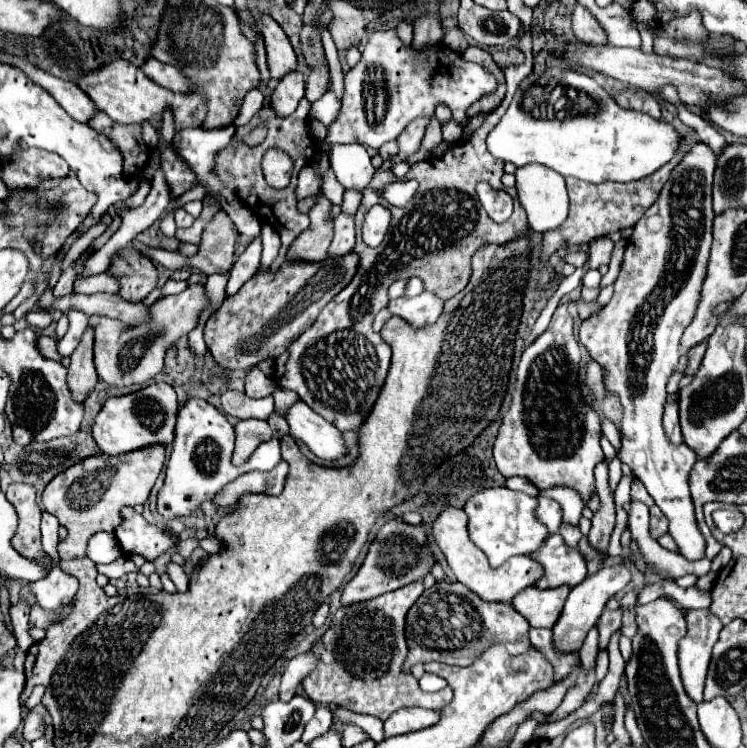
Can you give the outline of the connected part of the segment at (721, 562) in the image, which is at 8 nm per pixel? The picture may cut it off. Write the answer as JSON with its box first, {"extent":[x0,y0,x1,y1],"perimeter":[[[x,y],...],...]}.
{"extent":[709,547,731,573],"perimeter":[[[723,547],[723,549],[719,551],[719,555],[711,561],[711,569],[709,569],[709,573],[719,573],[729,561],[731,561],[731,549]]]}

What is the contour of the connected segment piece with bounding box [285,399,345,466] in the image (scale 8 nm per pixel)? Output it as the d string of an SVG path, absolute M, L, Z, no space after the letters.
M303 399L295 401L285 411L285 419L291 427L291 437L307 443L307 447L317 455L321 465L331 466L331 463L345 455L341 431L329 421L321 419L321 415L317 415Z

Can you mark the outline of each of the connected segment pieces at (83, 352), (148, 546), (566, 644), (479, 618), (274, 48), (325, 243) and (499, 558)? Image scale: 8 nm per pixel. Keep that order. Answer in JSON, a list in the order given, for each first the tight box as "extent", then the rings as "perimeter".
[{"extent":[67,327,97,401],"perimeter":[[[87,327],[87,331],[81,337],[81,343],[77,345],[77,349],[71,355],[67,381],[69,381],[69,389],[73,391],[73,397],[77,397],[77,401],[85,401],[97,383],[97,369],[93,363],[93,341],[95,341],[93,329]]]},{"extent":[115,509,177,561],"perimeter":[[[125,509],[123,523],[115,529],[115,535],[125,555],[139,553],[147,561],[153,561],[177,543],[177,535],[149,525],[135,509]]]},{"extent":[553,565,631,655],"perimeter":[[[613,565],[613,567],[603,567],[599,569],[595,575],[589,575],[581,585],[573,587],[567,603],[563,607],[563,613],[559,617],[559,621],[553,627],[553,649],[557,655],[567,655],[567,653],[577,653],[589,633],[589,629],[597,623],[597,619],[601,617],[605,603],[609,597],[613,597],[617,591],[621,591],[631,579],[631,573],[627,567],[623,565]]]},{"extent":[403,581,531,673],"perimeter":[[[441,581],[431,589],[425,589],[423,595],[413,603],[413,609],[407,613],[405,637],[409,653],[403,663],[403,671],[411,673],[413,665],[429,661],[471,665],[485,649],[505,643],[511,643],[509,651],[513,655],[521,655],[531,645],[527,631],[529,623],[509,603],[491,603],[457,581]]]},{"extent":[261,15,297,79],"perimeter":[[[263,15],[261,33],[265,39],[265,47],[267,47],[267,63],[271,69],[271,77],[281,79],[287,73],[297,71],[295,49],[289,37],[285,35],[285,31],[279,27],[279,23],[273,17]]]},{"extent":[287,191,333,261],"perimeter":[[[321,191],[315,197],[317,197],[317,203],[309,211],[311,227],[293,241],[287,253],[289,259],[321,261],[327,257],[327,249],[333,241],[333,219],[329,219],[333,203]]]},{"extent":[463,487,549,567],"perimeter":[[[507,487],[481,489],[479,493],[467,499],[463,511],[469,517],[467,523],[469,539],[487,555],[493,567],[499,567],[513,555],[531,555],[549,535],[545,525],[541,525],[533,513],[535,505],[537,505],[535,497],[511,491]]]}]

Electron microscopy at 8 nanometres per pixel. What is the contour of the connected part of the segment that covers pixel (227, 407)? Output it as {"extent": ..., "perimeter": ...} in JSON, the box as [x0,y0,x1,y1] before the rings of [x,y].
{"extent":[221,391,273,419],"perimeter":[[[225,391],[221,395],[221,405],[227,415],[233,415],[237,419],[247,419],[247,417],[259,417],[267,419],[273,413],[273,397],[265,399],[251,399],[243,391]]]}

